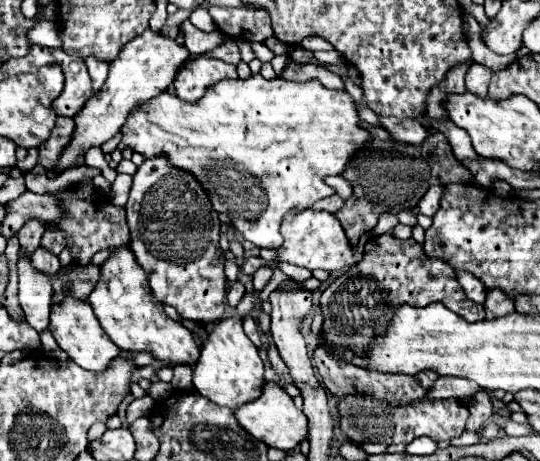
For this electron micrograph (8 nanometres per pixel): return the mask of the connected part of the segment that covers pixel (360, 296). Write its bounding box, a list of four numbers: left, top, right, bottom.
[319,234,485,354]

